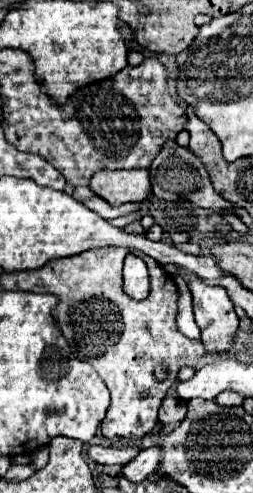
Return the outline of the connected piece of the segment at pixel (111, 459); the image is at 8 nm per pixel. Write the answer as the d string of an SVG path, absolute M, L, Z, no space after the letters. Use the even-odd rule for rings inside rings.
M91 446L87 450L87 456L97 464L125 464L133 460L139 454L139 448L103 448L103 446Z

